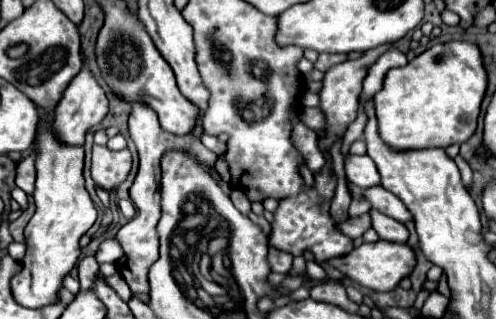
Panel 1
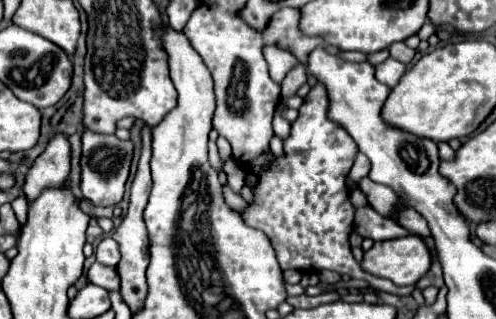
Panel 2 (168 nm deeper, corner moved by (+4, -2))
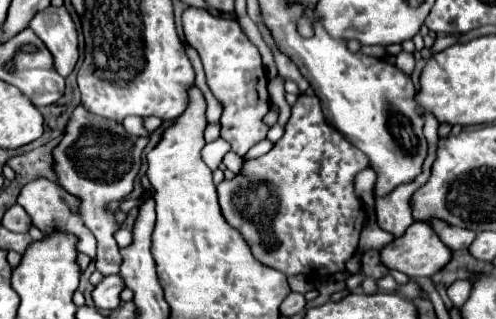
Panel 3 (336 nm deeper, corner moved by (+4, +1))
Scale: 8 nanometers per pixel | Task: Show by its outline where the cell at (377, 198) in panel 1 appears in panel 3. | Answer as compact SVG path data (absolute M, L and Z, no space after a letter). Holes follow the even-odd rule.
M437 217L427 219L427 223L433 227L433 231L437 233L437 237L439 237L451 251L467 249L467 247L471 245L471 241L475 239L475 231L471 231L471 229L459 229L459 227L447 225L445 221L439 221Z

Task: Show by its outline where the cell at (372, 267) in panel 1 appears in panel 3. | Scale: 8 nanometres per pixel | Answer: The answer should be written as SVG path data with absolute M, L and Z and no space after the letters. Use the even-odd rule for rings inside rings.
M415 221L401 237L381 249L381 263L407 277L431 277L449 259L451 251L431 233L425 221Z

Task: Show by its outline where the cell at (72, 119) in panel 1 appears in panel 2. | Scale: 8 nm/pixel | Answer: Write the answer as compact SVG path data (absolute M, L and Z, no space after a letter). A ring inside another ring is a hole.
M57 134L45 152L31 166L23 194L31 204L47 188L63 188L69 178L69 142L63 134Z

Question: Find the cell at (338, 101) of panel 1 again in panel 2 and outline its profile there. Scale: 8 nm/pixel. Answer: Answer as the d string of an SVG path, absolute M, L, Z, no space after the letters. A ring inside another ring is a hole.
M321 84L313 86L305 96L283 150L285 154L275 158L267 172L259 174L257 186L253 188L253 202L239 212L247 226L263 230L269 236L281 270L333 270L367 280L375 290L399 296L411 294L411 286L401 288L389 280L363 272L351 254L349 236L353 232L355 206L349 200L345 180L359 148L341 126L327 118L327 92Z

